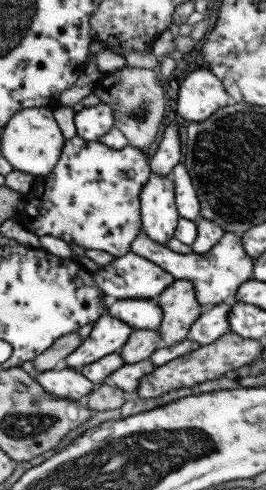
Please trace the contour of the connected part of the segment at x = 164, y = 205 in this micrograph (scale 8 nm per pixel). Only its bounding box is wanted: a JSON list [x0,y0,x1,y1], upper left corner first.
[139,172,181,245]

